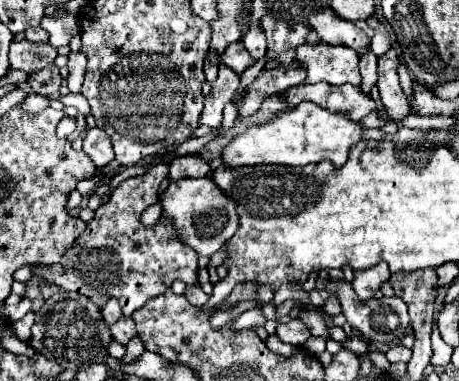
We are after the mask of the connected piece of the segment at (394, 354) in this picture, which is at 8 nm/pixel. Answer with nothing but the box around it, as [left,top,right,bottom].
[387,347,411,363]

